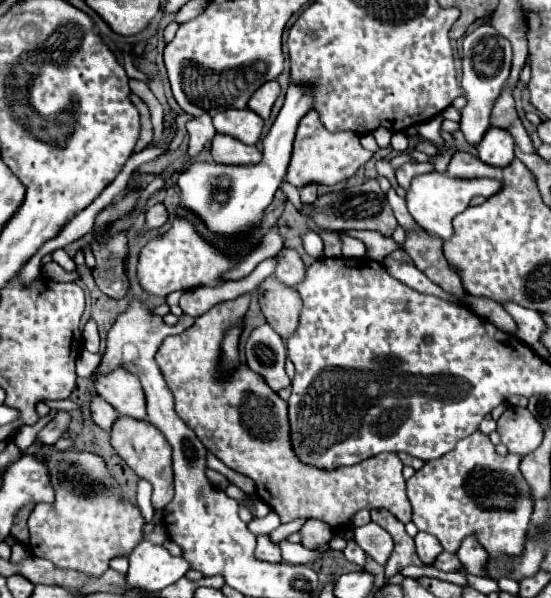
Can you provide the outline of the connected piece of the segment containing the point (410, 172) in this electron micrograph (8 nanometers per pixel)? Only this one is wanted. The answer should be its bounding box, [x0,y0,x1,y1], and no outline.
[395,162,435,190]

